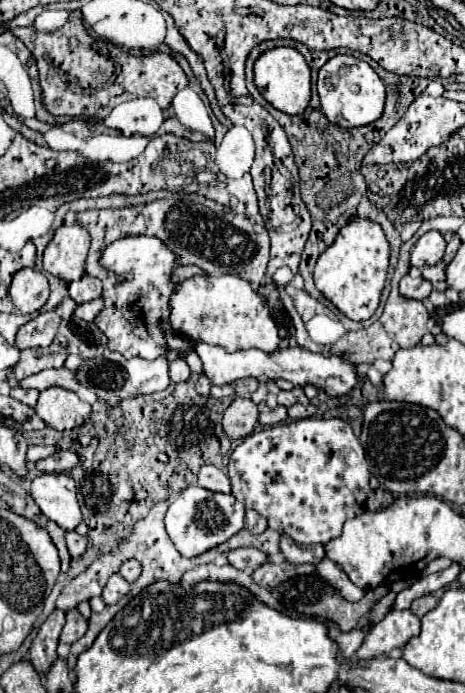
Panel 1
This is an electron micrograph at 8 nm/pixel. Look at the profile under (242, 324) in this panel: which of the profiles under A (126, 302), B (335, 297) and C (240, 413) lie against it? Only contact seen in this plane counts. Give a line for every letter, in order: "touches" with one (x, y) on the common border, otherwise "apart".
A: touches (169, 302)
B: apart
C: apart

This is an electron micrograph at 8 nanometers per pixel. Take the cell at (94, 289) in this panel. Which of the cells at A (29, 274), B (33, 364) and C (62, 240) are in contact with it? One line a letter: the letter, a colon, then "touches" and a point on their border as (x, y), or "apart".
A: apart
B: apart
C: touches (77, 279)

